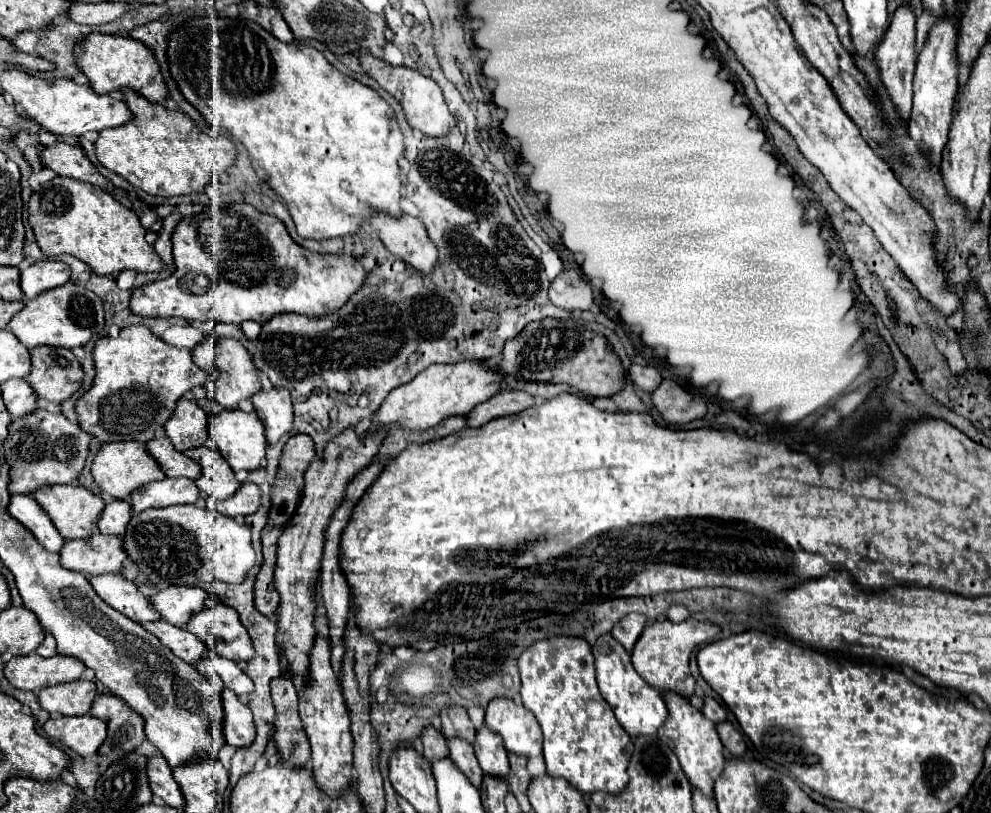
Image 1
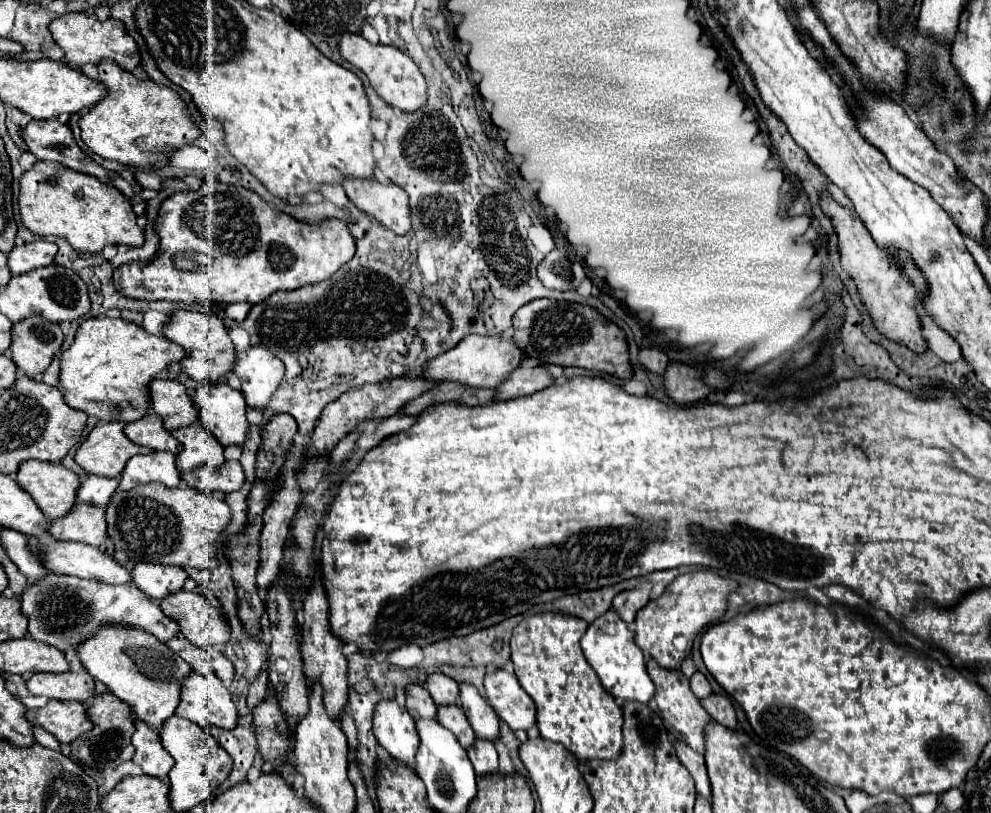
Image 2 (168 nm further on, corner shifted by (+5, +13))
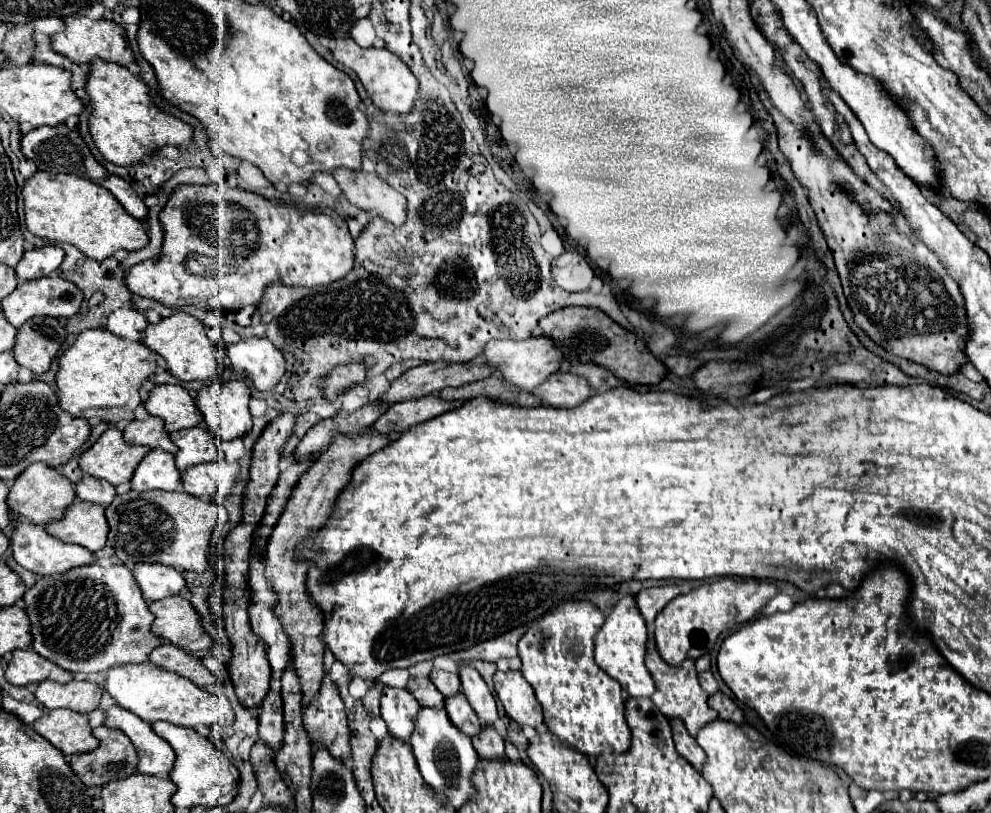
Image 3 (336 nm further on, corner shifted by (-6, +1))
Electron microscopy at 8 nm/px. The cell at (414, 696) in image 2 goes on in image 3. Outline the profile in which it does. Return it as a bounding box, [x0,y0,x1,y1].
[407,677,445,709]

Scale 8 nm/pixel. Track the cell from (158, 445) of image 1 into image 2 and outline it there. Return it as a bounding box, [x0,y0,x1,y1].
[124,411,182,455]

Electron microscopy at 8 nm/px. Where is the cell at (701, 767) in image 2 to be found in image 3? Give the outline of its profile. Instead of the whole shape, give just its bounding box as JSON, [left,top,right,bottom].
[671,721,705,773]

